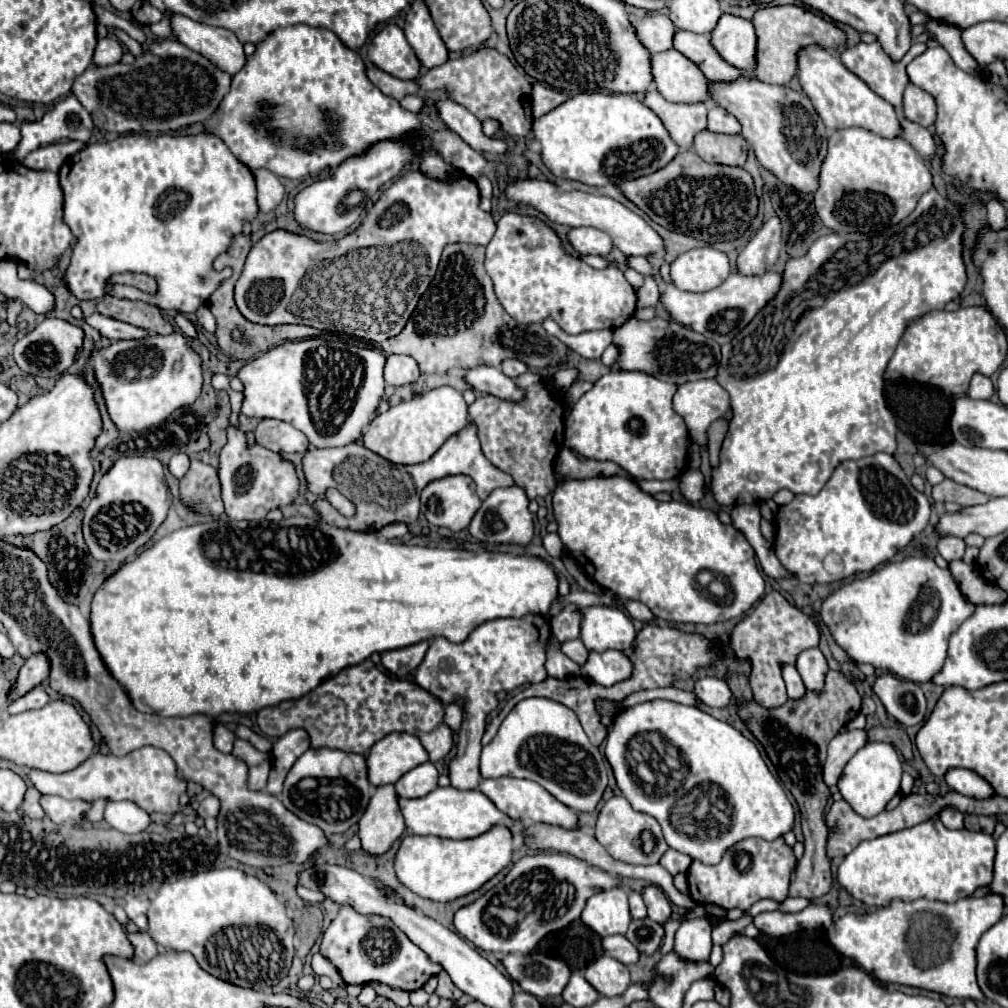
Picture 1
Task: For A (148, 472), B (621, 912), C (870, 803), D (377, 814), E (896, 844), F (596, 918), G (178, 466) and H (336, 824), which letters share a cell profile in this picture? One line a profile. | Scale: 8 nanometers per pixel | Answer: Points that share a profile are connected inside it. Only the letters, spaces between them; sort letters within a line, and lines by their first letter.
A
B F
C
D
E
G
H

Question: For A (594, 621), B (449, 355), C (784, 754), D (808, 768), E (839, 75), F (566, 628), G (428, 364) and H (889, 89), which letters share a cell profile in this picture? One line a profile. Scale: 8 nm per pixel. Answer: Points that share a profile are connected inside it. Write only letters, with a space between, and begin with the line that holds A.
A
B G
C D
E
F
H

